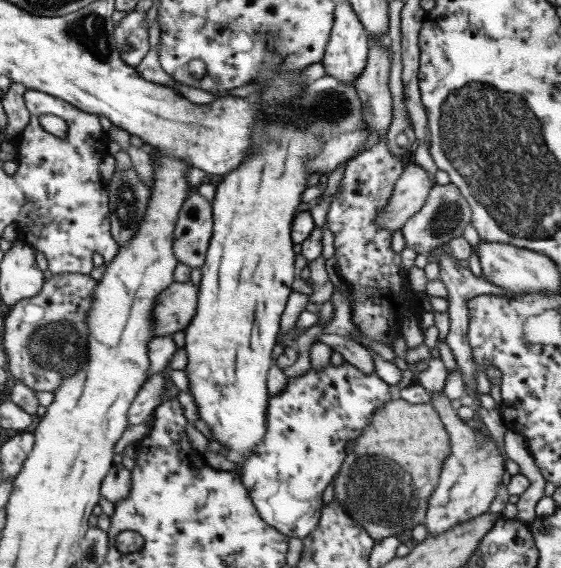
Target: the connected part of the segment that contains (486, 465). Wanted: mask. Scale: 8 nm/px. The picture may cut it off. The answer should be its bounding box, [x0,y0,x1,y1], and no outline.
[423,390,504,536]

